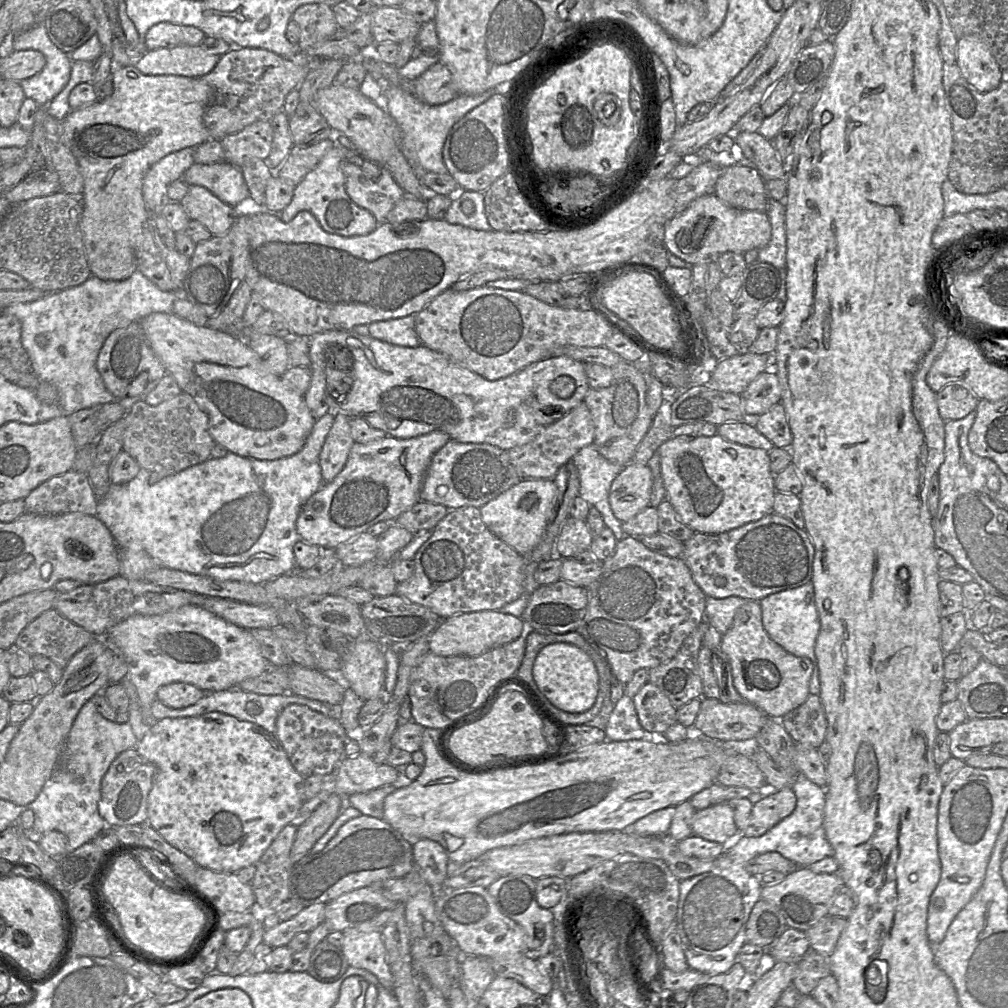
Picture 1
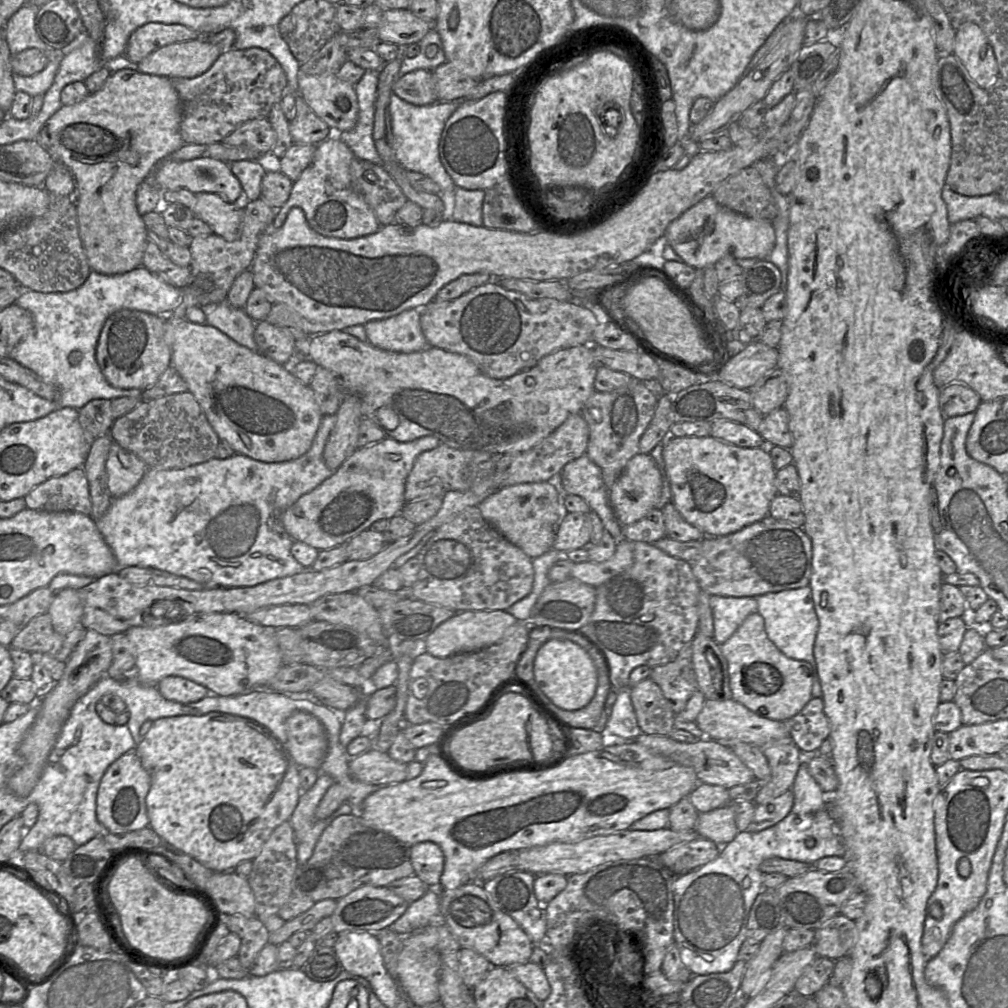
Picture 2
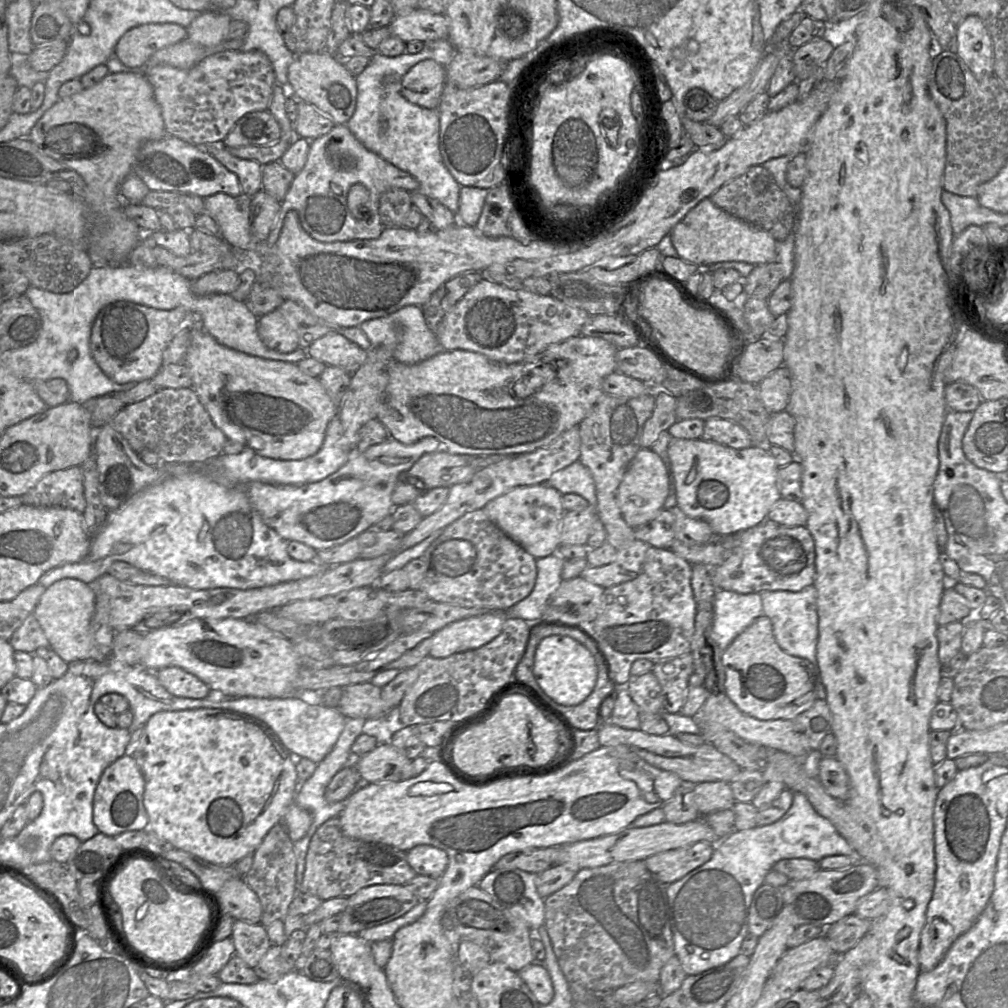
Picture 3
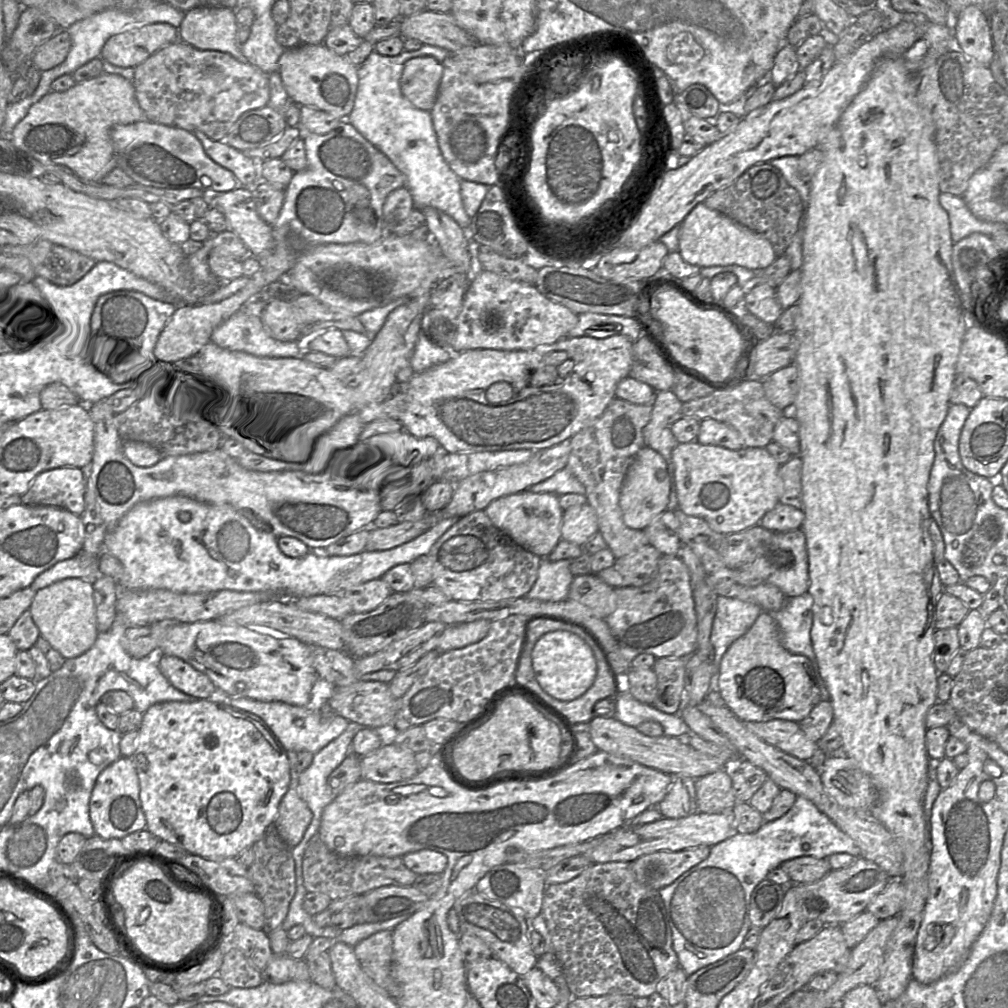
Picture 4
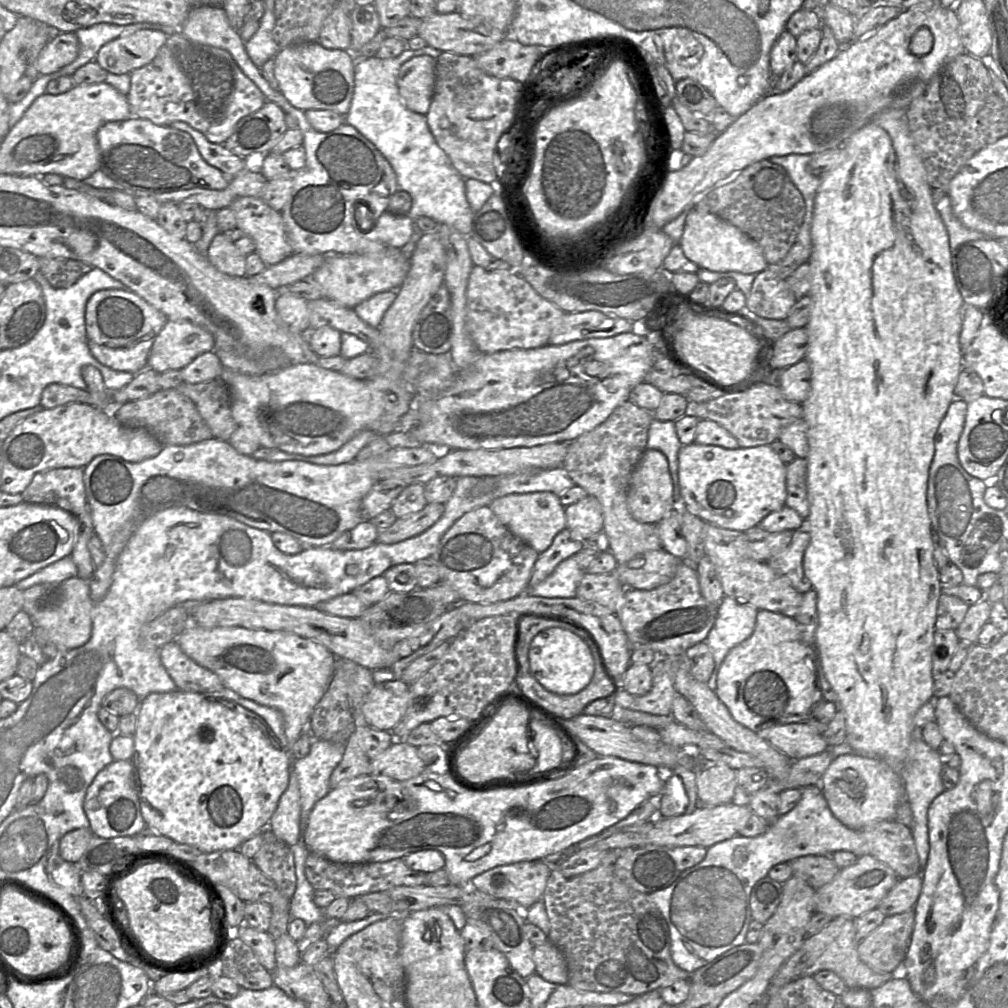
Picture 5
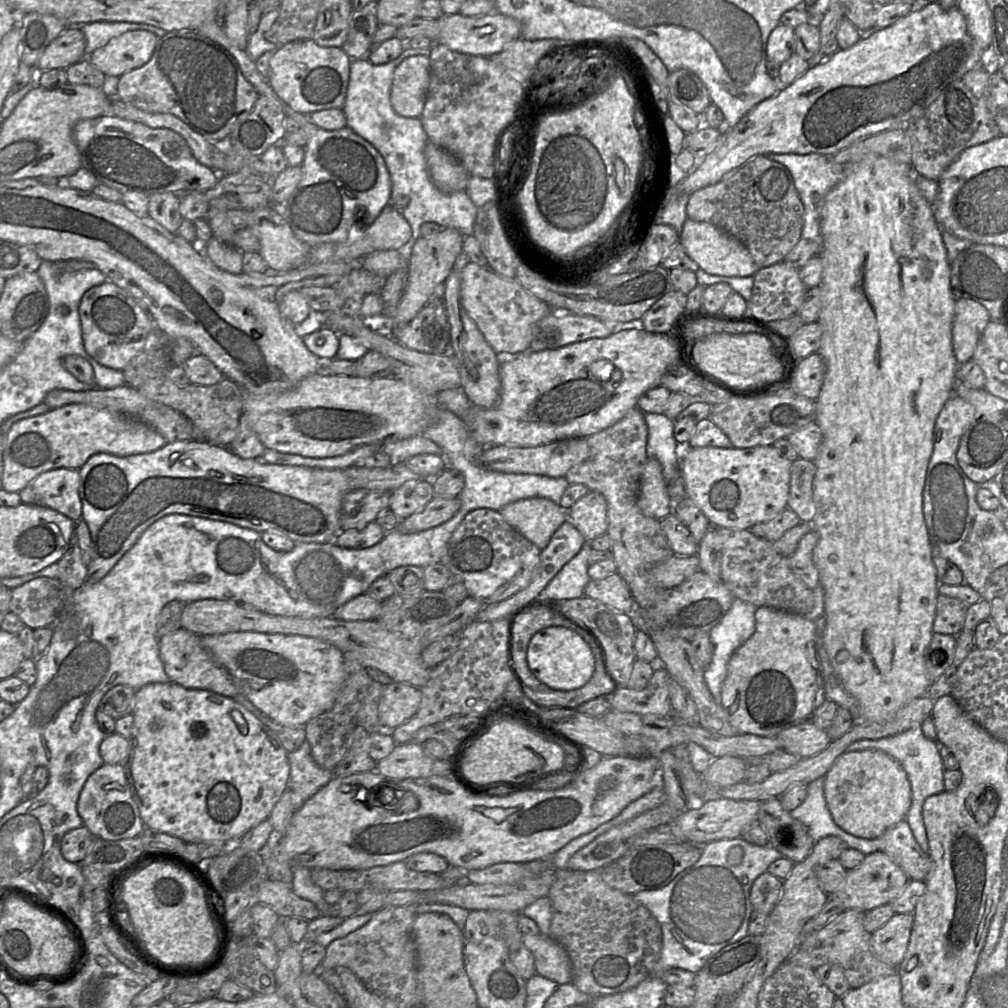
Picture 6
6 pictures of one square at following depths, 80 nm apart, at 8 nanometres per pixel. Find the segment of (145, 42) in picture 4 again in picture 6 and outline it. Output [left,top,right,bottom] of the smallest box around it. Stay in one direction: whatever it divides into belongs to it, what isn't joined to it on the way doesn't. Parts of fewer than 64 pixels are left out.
[88,30,158,77]

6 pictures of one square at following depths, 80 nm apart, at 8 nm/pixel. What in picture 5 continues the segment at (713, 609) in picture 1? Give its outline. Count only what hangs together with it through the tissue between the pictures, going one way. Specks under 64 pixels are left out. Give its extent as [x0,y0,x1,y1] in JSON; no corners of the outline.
[706,596,757,691]

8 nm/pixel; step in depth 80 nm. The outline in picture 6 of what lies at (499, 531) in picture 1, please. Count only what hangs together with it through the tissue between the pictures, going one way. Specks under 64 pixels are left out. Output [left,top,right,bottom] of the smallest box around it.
[498,497,567,549]

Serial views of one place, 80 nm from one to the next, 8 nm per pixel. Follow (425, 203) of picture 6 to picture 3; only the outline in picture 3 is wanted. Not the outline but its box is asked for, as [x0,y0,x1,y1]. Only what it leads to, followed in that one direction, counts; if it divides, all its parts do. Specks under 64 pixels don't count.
[346,39,460,214]

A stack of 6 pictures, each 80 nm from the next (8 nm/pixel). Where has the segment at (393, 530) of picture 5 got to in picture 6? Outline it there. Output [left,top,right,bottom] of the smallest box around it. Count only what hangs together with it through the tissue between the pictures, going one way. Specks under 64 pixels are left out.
[396,496,459,533]

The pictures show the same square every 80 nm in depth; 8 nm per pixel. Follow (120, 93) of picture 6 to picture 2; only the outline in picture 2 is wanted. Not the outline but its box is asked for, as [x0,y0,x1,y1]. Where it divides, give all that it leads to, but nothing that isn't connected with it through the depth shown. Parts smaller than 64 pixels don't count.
[170,47,287,144]

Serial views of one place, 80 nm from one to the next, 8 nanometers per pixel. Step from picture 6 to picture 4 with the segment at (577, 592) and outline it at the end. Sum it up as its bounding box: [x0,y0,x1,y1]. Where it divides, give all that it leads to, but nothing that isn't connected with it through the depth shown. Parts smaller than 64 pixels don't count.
[524,557,574,602]

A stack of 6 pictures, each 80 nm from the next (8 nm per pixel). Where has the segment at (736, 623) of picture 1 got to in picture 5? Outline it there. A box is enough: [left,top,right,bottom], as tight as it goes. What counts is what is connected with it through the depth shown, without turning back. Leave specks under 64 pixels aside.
[716,609,823,733]

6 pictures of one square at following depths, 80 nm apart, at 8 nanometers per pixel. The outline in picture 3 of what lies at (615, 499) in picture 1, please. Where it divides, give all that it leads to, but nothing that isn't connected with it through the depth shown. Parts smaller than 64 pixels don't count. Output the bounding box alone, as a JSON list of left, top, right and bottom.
[617,448,669,529]

